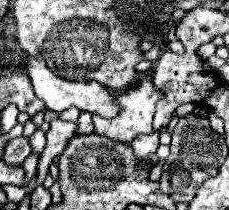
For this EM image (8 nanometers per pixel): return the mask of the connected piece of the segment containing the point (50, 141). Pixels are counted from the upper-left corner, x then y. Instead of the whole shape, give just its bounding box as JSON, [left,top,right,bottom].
[35,121,77,187]

